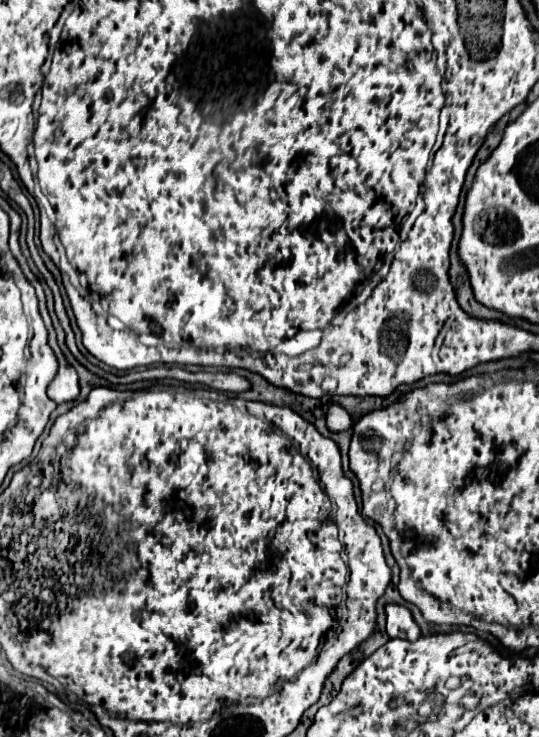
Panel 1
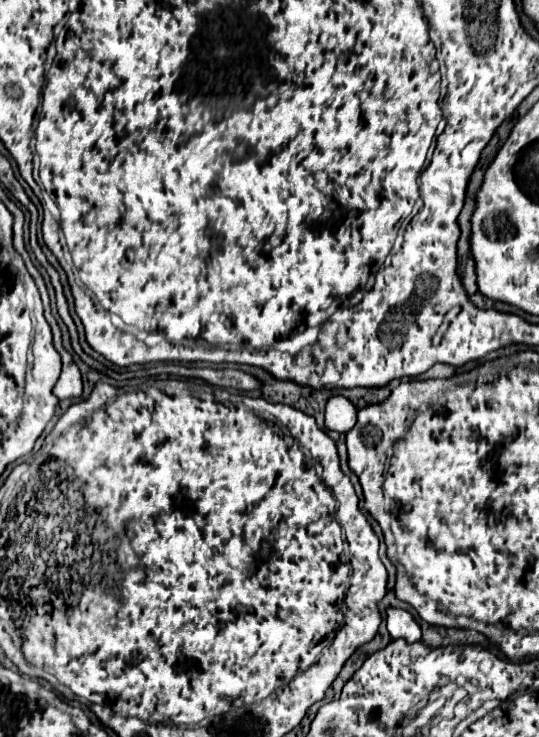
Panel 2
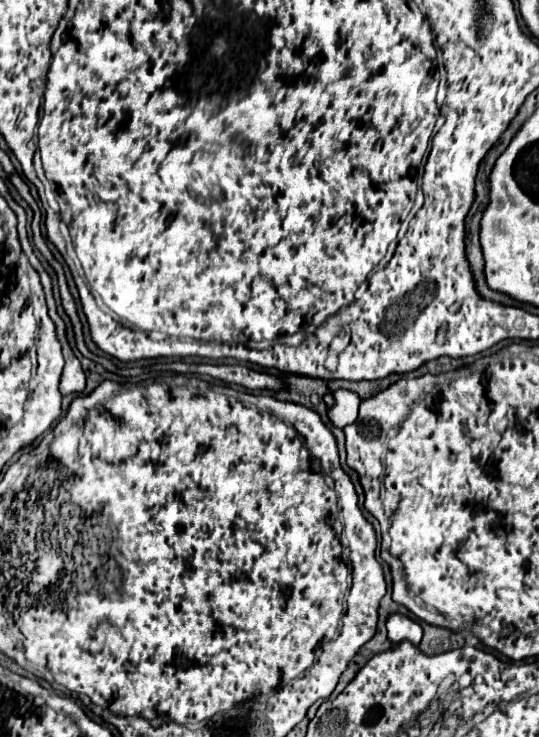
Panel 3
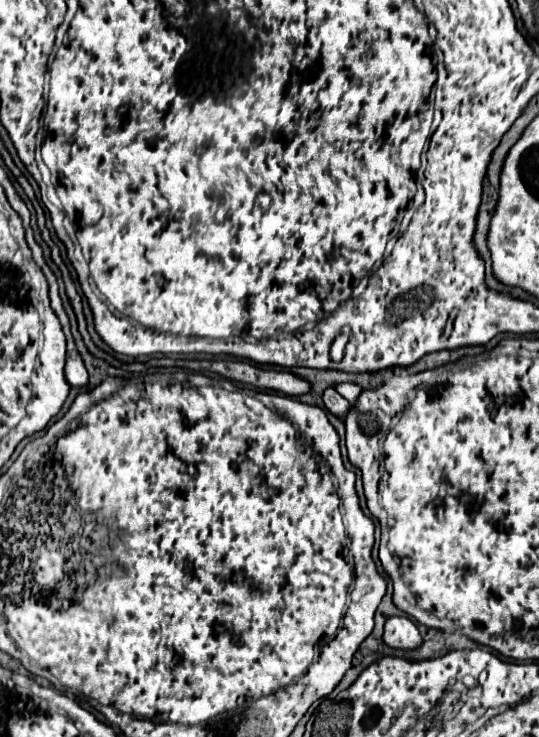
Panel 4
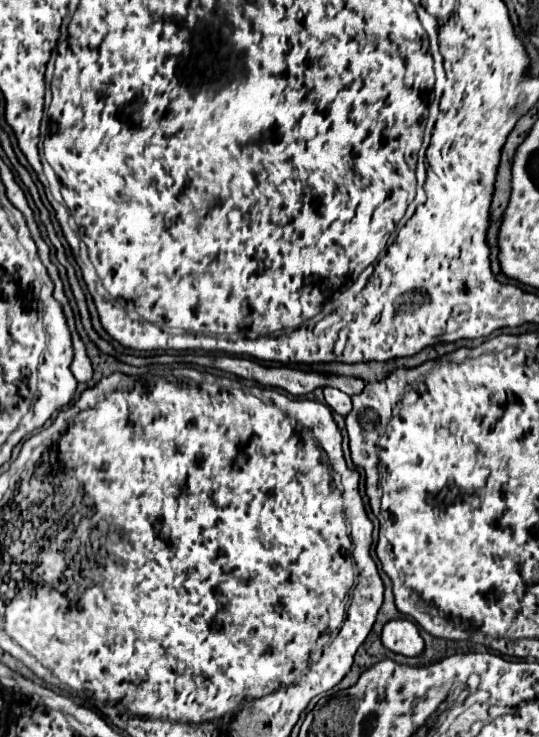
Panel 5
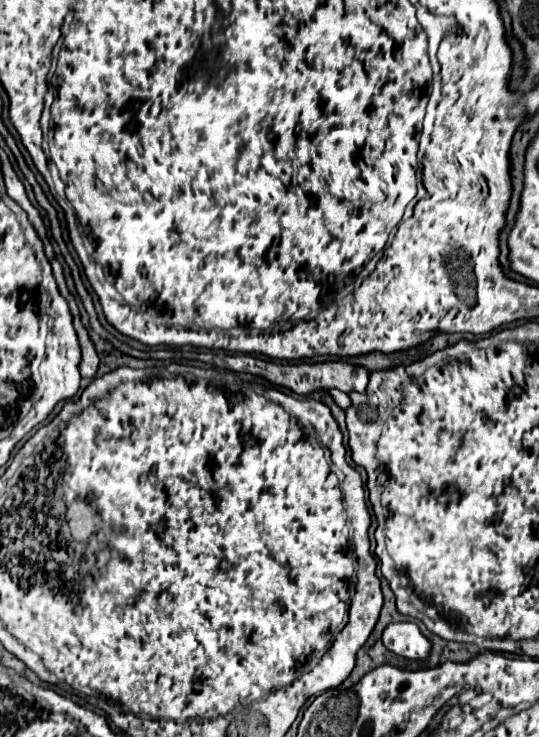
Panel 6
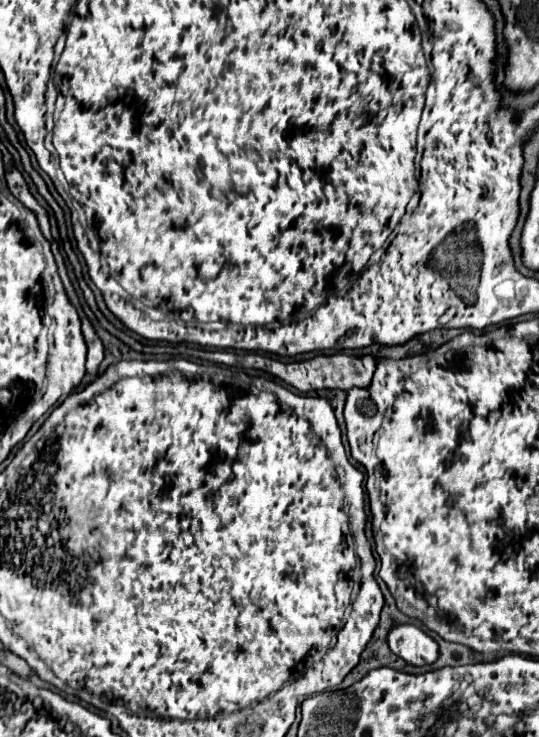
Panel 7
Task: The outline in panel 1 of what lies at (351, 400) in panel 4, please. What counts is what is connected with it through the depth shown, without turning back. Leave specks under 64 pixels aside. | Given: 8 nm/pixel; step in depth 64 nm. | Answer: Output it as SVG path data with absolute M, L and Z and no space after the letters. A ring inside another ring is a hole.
M332 404L330 410L327 412L326 422L328 422L328 428L330 428L332 432L342 432L342 430L350 428L352 418L350 418L350 414L348 414L344 408L340 408L338 404Z

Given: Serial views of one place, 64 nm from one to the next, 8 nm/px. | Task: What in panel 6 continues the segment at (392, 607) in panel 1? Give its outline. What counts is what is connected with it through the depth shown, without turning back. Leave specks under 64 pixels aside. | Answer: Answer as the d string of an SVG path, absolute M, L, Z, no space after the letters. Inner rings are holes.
M392 622L382 632L384 646L404 658L422 660L430 654L430 642L414 622Z

